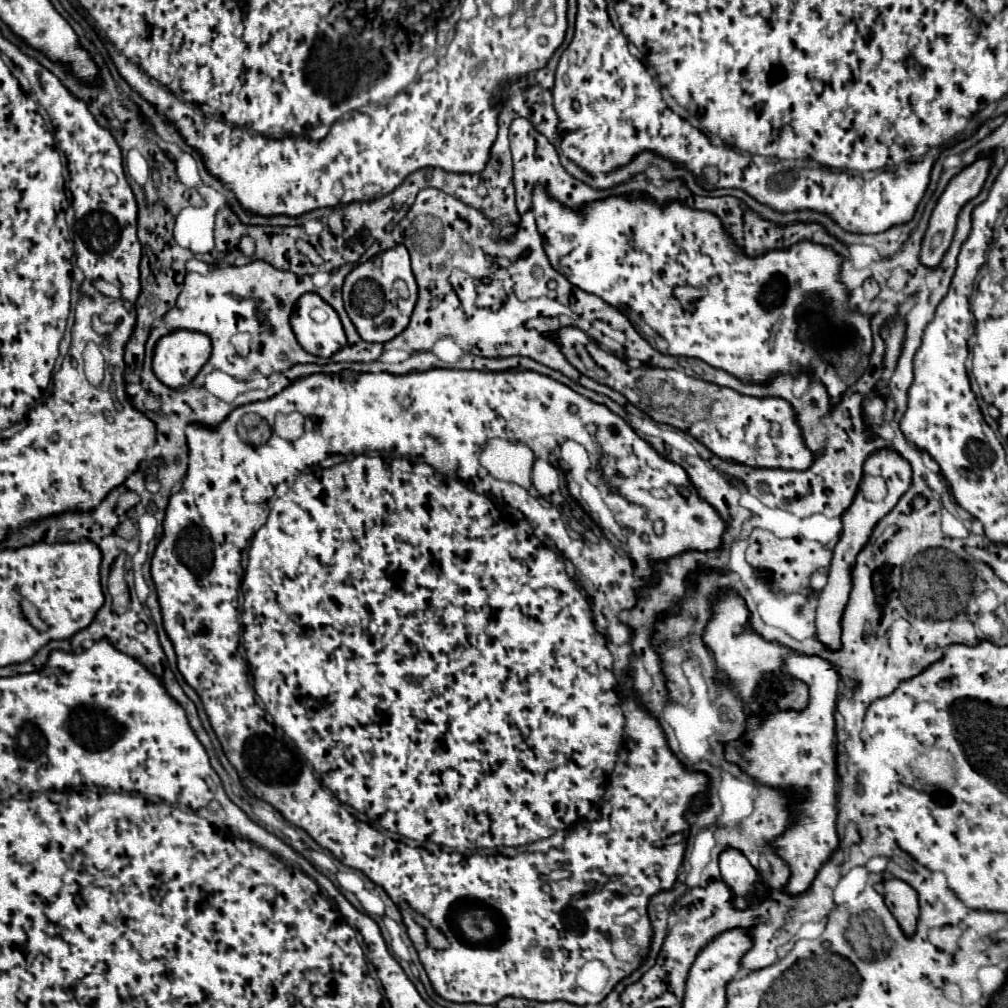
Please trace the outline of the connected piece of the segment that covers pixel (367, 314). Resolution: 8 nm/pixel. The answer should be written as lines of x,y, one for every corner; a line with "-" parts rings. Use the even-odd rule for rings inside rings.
403,244
383,250
371,260
357,264
343,282
345,310
365,342
387,342
401,334
409,324
415,300
417,284
409,264
409,252

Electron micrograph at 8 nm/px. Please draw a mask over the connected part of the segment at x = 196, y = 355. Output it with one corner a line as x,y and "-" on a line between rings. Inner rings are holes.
175,330
159,338
153,354
153,372
169,388
187,386
209,360
209,336
191,330

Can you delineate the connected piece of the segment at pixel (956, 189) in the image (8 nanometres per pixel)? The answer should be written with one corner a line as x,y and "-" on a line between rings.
981,158
981,160
977,160
975,164
967,166
961,174
957,174
957,176
949,182
949,186
945,188
943,196
939,198
939,202
937,202
933,214
931,214
929,228
927,228
925,238
923,238
923,244
921,244
921,258
919,258
919,260
921,260
923,266
929,266
929,268
933,270
933,266
939,266
939,264
941,264
941,258
945,256
945,250
949,248
949,244
951,244
951,240
953,240
953,234
955,234
957,214
959,214
959,210
961,210
971,198
975,198
975,196
979,194
985,178
987,178
987,174
989,174
989,166
991,166
991,160
989,160
989,158

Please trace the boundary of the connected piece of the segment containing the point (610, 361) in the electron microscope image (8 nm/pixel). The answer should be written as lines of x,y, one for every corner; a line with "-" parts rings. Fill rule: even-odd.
569,326
569,350
571,348
587,350
587,356
597,362
597,382
621,392
655,422
675,426
697,438
723,460
733,460
751,468
807,470
817,458
817,454
805,446
795,408
783,398
743,396
731,388
687,376
683,370
631,368
611,352
601,350
575,326

